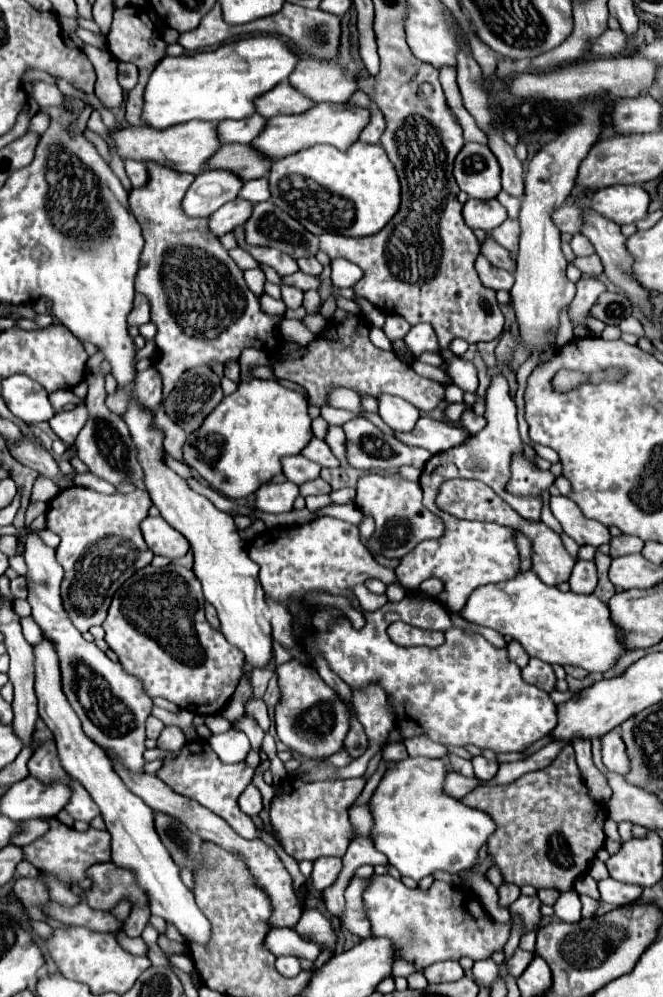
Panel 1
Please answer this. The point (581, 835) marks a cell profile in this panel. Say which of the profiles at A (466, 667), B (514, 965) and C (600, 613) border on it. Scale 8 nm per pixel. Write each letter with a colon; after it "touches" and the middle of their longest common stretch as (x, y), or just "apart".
A: apart
B: apart
C: apart

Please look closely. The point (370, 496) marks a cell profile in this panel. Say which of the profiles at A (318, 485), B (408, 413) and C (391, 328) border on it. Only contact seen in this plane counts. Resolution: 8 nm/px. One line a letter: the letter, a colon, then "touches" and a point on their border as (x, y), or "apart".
A: apart
B: apart
C: apart

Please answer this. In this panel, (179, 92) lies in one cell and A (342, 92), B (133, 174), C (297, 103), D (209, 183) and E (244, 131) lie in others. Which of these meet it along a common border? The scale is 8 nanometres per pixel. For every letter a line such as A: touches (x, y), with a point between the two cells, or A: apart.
A: touches (294, 68)
B: apart
C: touches (266, 92)
D: apart
E: touches (237, 119)

